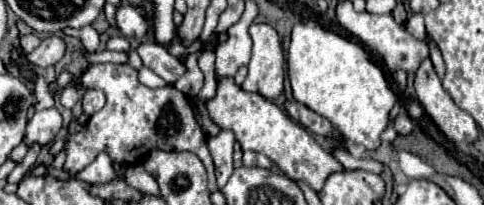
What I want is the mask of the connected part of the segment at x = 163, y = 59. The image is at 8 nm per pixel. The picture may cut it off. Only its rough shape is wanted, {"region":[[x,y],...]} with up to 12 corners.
{"region":[[141,43],[143,65],[175,83],[187,71],[157,43]]}

